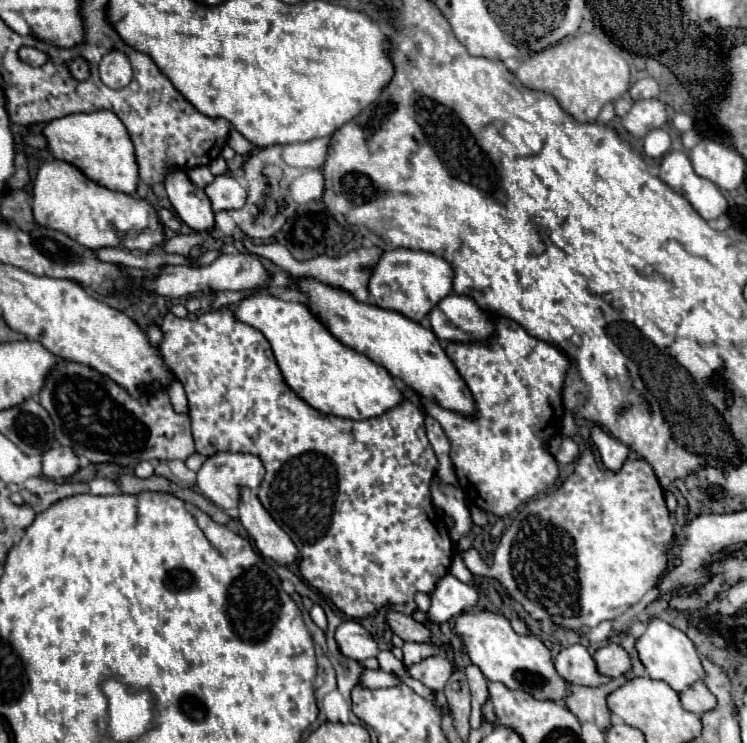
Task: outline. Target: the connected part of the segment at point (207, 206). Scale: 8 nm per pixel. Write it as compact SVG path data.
M183 170L169 172L165 178L167 196L179 218L195 232L211 232L215 228L211 202L201 188L197 188Z

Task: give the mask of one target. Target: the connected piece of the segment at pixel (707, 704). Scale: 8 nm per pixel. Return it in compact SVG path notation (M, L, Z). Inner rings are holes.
M697 682L693 684L693 688L685 690L683 694L679 694L681 704L685 710L693 712L693 714L703 714L709 712L713 708L717 708L717 698L711 694L711 690L705 686L705 682Z

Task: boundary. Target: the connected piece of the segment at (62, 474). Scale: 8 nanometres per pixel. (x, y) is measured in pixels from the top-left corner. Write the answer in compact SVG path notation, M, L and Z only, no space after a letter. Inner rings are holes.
M69 446L51 448L43 454L43 474L47 478L69 478L79 470L79 458Z

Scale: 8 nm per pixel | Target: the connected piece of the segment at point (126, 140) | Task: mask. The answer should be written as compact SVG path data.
M99 110L89 114L67 114L45 124L43 136L47 138L47 150L55 160L77 166L89 180L109 190L133 194L137 188L137 162L133 144L123 122L111 110Z

